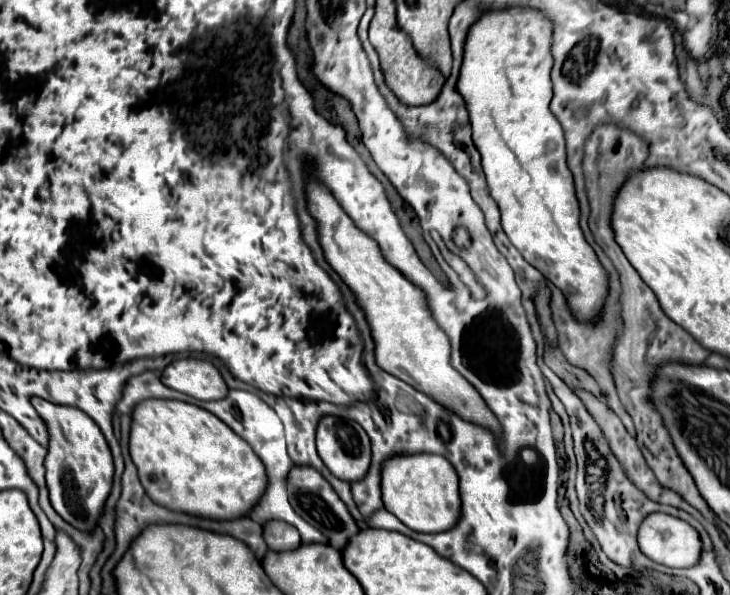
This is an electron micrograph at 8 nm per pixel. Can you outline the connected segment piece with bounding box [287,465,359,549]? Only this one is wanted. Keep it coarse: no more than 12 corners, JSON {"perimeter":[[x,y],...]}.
{"perimeter":[[293,465],[289,503],[343,549],[359,531],[317,469]]}

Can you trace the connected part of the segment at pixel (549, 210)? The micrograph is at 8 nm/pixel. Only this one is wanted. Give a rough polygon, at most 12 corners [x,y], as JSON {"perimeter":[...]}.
{"perimeter":[[471,25],[457,91],[517,251],[579,319],[607,273],[551,115],[553,25]]}

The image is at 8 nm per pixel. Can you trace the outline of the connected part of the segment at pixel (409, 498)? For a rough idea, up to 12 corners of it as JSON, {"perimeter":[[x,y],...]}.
{"perimeter":[[435,453],[381,465],[383,505],[419,533],[459,517],[451,463]]}

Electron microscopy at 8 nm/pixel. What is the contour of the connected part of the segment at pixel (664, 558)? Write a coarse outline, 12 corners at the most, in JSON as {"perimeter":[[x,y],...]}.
{"perimeter":[[651,513],[637,531],[645,557],[693,567],[701,539],[689,523]]}

